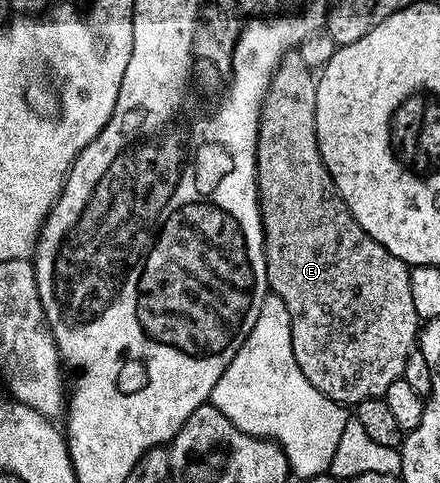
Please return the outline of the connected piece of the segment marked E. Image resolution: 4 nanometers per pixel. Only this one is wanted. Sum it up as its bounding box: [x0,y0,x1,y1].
[255,49,421,404]

